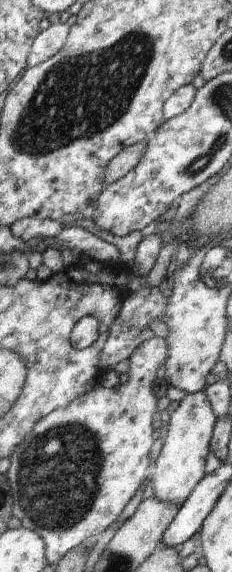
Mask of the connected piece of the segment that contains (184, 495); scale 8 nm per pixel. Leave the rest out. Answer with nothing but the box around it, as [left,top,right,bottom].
[150,390,215,504]

